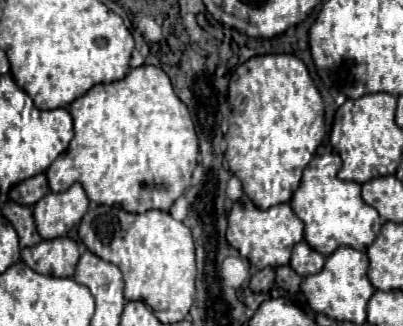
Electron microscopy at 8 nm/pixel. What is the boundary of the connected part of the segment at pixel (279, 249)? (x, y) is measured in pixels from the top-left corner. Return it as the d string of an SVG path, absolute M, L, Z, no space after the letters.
M242 196L238 202L234 202L234 206L230 210L226 240L256 268L260 268L260 270L266 266L278 268L278 266L284 266L290 262L294 244L304 240L304 224L294 214L294 210L290 208L288 202L268 208L268 210L260 210L252 204L252 200L248 196Z

